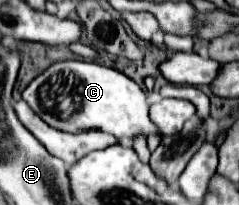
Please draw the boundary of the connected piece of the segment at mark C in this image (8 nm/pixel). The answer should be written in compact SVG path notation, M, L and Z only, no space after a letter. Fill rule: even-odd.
M60 61L50 65L44 73L40 73L22 93L22 99L34 109L34 113L46 121L50 127L58 129L58 131L66 131L66 133L82 133L82 131L104 131L114 135L118 141L132 141L134 137L148 137L148 135L160 135L160 129L156 127L156 123L152 123L150 115L148 115L148 101L146 101L146 93L124 73L112 69L112 67L104 67L98 63L88 63L88 61Z

